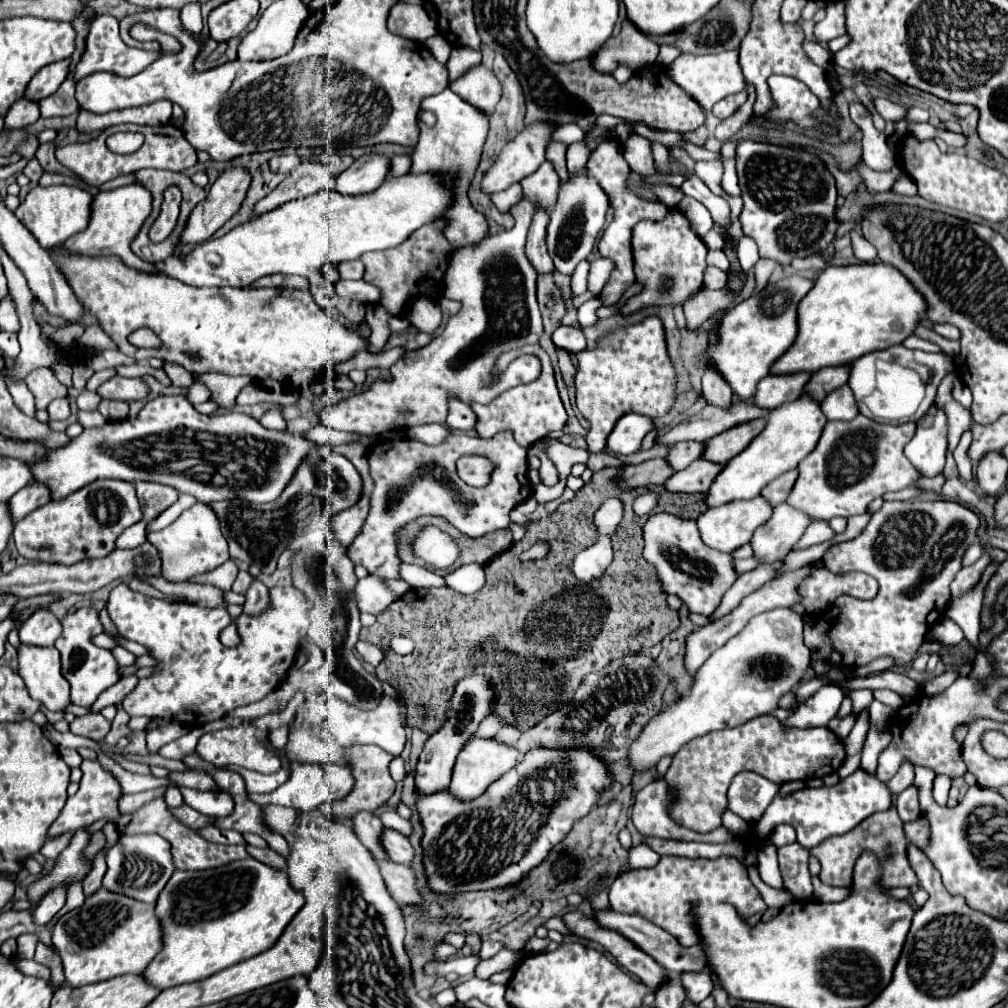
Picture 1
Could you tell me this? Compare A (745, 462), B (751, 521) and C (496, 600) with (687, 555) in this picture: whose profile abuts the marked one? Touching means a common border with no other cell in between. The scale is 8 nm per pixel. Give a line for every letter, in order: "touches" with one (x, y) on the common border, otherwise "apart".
A: apart
B: touches (708, 545)
C: touches (649, 561)

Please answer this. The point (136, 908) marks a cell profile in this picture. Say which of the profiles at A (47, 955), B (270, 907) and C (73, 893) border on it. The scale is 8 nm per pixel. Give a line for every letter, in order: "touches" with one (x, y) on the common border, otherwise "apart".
A: touches (61, 964)
B: touches (161, 937)
C: touches (69, 911)

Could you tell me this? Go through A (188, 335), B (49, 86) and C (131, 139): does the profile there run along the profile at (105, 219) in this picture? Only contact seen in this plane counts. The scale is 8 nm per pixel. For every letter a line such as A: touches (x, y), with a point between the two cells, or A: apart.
A: touches (98, 255)
B: apart
C: apart

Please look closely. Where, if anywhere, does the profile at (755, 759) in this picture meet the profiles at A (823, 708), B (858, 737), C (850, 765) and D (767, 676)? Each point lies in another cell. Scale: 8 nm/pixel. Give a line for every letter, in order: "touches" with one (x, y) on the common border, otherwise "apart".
A: touches (799, 727)
B: touches (844, 747)
C: touches (841, 763)
D: touches (721, 730)

